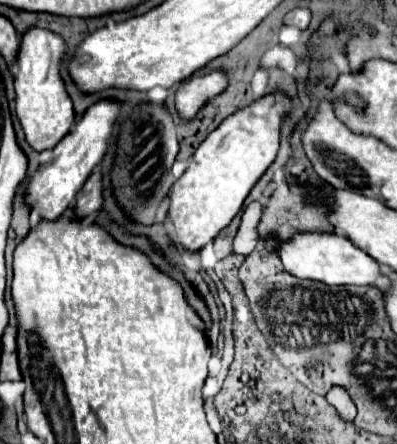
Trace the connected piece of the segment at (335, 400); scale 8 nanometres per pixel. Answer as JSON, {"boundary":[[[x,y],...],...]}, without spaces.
{"boundary":[[[333,386],[333,388],[327,392],[327,402],[331,402],[337,412],[343,412],[343,416],[345,416],[347,420],[353,420],[355,414],[357,414],[357,406],[355,406],[353,398],[349,396],[347,388],[343,388],[343,386]]]}

